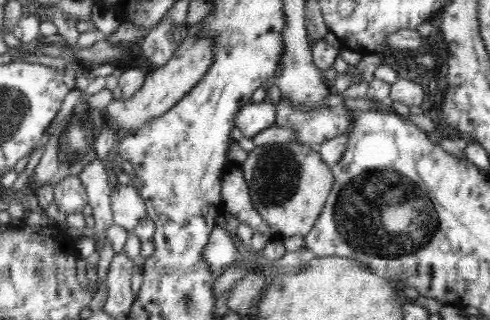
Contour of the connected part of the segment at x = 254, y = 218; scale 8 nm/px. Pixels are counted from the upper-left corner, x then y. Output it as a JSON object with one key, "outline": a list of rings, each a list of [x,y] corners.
{"outline":[[[241,169],[226,171],[222,177],[220,198],[222,199],[221,209],[233,214],[240,223],[253,225],[265,238],[273,235],[271,227],[267,225],[265,219],[260,219],[258,211],[255,210],[255,206],[251,202],[249,188],[244,179],[244,172]]]}

